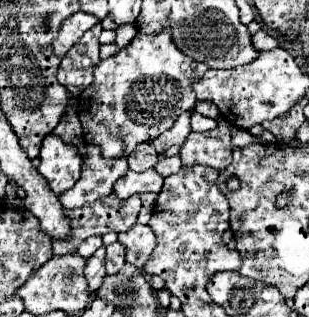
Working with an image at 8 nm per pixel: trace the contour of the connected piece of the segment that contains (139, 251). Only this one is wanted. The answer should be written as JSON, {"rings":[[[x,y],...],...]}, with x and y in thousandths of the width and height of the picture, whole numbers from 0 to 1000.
{"rings":[[[437,703],[417,729],[385,735],[385,767],[411,792],[411,830],[437,836],[443,849],[469,836],[469,823],[482,817],[482,804],[495,798],[508,773],[502,735],[476,710],[456,710],[456,703]]]}

